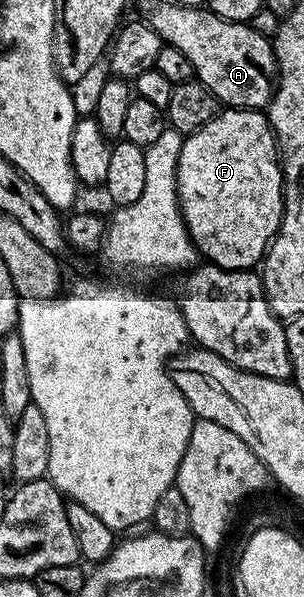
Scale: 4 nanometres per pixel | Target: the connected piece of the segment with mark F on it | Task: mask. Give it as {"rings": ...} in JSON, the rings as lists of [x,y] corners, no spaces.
{"rings":[[[228,107],[217,113],[216,117],[210,119],[210,123],[206,123],[201,129],[187,134],[184,137],[184,146],[176,160],[176,200],[183,228],[190,238],[191,244],[193,246],[197,245],[208,256],[205,258],[211,264],[221,265],[224,269],[251,270],[263,258],[269,241],[276,236],[276,231],[280,228],[280,215],[284,211],[284,177],[280,174],[280,159],[276,147],[276,136],[272,133],[272,126],[269,125],[267,116],[263,112],[254,109]]]}

